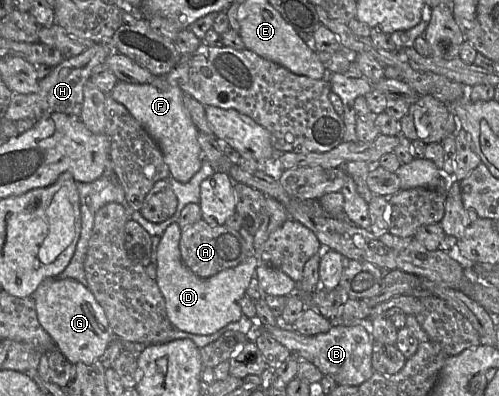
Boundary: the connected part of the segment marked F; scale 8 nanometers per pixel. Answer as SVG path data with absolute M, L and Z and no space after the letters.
M118 81L110 93L111 97L122 104L154 139L163 154L170 175L183 183L188 182L199 171L203 161L201 147L198 143L199 131L183 106L184 94L179 87L171 86L168 83L156 86L154 84L133 84L123 81Z

